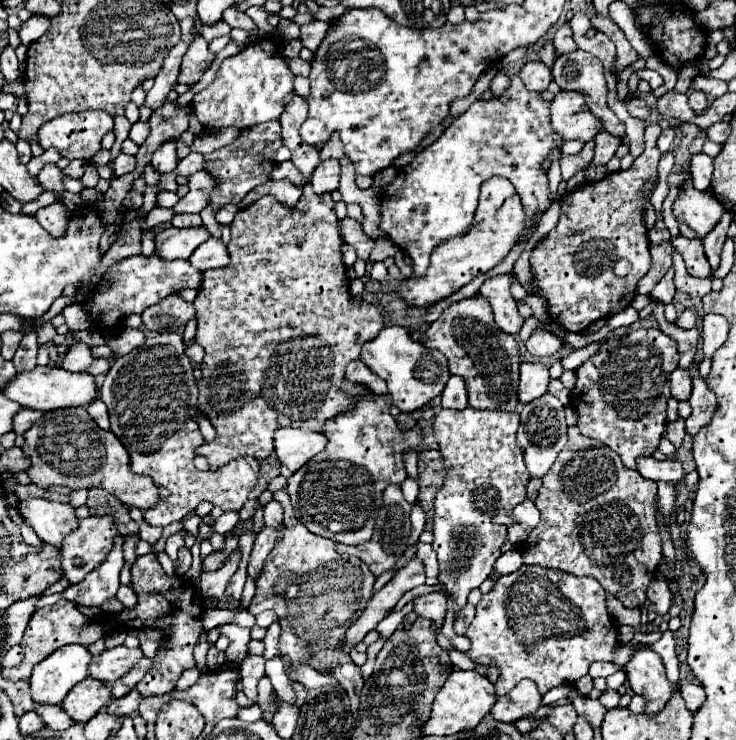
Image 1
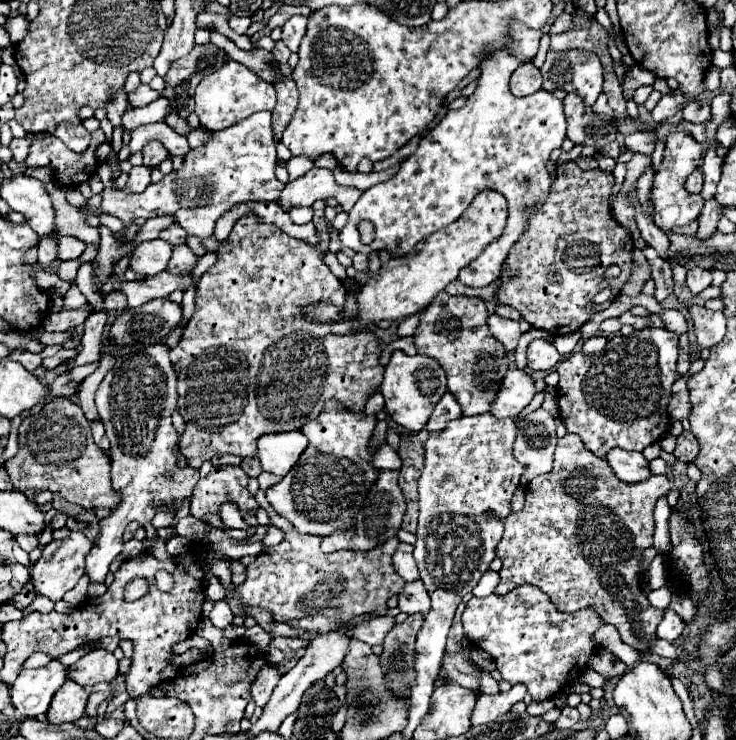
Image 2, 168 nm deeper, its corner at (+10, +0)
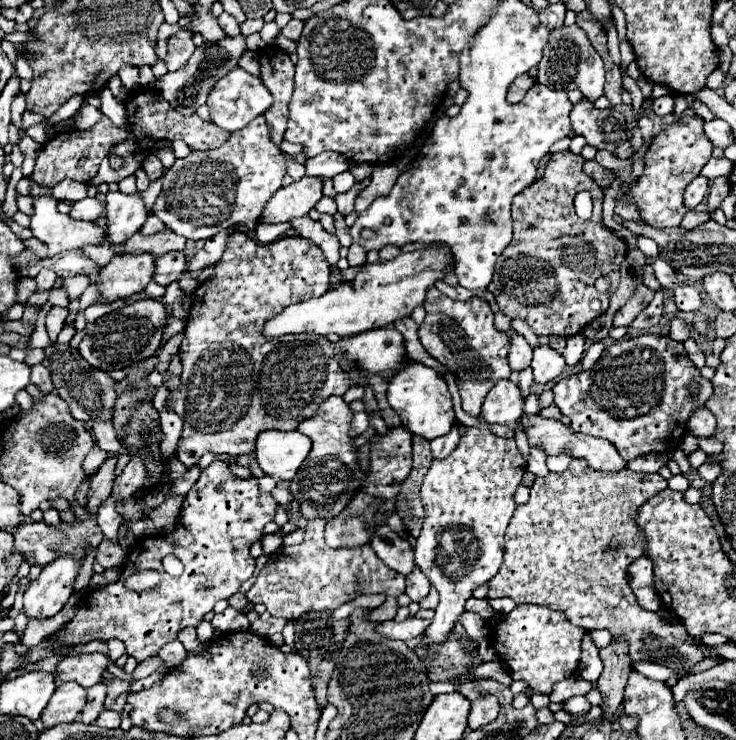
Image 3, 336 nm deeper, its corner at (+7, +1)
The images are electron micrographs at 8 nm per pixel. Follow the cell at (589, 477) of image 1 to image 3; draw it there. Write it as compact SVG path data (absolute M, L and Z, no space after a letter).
M573 459L563 473L549 473L537 477L531 487L531 497L525 505L517 505L511 523L505 533L505 561L499 573L487 583L489 599L511 597L515 603L547 605L567 615L567 619L587 631L607 629L615 639L625 639L629 645L629 657L633 661L651 661L667 665L675 671L693 667L703 657L715 653L703 653L687 641L687 631L681 623L671 625L659 617L659 613L643 609L629 585L627 567L645 555L647 537L637 525L637 513L653 495L667 489L667 481L659 473L635 473L623 469L619 473L599 473L583 459Z

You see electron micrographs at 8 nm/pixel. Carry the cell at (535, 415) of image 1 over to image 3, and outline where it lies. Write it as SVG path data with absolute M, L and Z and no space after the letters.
M531 447L529 449L529 457L527 457L527 471L531 471L533 475L547 475L549 469L547 469L547 453L541 449L541 447Z

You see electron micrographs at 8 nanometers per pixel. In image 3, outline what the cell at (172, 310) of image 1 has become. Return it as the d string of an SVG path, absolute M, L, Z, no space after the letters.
M139 299L131 305L125 305L123 309L111 311L97 319L95 323L87 325L87 335L79 343L79 353L83 359L93 365L95 369L121 369L135 361L141 361L145 357L155 355L155 351L161 345L165 323L167 323L167 309L157 299Z

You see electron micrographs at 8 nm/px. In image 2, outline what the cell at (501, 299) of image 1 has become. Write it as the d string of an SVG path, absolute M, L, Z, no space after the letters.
M492 314L492 316L488 318L488 326L490 326L490 334L492 334L498 342L504 344L506 352L514 352L514 350L516 350L518 340L520 340L520 336L522 336L518 322L506 320L506 318L500 318L500 316Z

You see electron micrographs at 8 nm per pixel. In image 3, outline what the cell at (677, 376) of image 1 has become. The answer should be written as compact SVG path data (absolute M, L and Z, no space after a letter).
M697 407L691 411L689 417L689 431L693 435L701 435L701 437L709 437L715 431L715 417L707 407Z

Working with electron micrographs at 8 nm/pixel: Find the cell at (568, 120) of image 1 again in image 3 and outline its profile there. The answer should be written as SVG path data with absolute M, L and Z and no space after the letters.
M581 99L573 105L571 111L573 131L587 139L587 143L595 149L615 149L619 147L627 135L625 117L617 109L595 109L589 99Z

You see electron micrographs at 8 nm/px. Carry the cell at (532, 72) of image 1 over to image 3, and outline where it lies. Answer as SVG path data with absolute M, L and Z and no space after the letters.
M521 75L521 77L517 77L511 85L509 85L509 93L507 93L507 99L511 101L511 103L519 103L523 97L525 97L525 93L531 89L535 85L535 79L531 77L531 75Z

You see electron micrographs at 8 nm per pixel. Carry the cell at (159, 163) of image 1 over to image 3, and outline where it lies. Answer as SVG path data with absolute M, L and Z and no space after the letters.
M139 191L127 193L107 193L107 223L109 223L109 239L117 253L123 253L123 241L139 231L139 227L147 221L147 207Z

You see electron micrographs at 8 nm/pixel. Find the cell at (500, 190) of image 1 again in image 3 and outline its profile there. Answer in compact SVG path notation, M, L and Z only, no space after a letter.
M441 243L433 245L433 247L423 247L423 249L413 251L413 253L399 253L391 261L379 259L377 263L363 265L353 283L343 283L343 285L327 291L321 297L313 297L313 299L289 305L277 317L273 317L271 321L267 321L267 325L265 325L263 331L267 333L267 337L281 337L281 335L287 335L287 333L311 333L311 335L337 333L341 337L351 337L351 335L359 335L363 331L379 329L379 327L385 327L389 323L397 321L397 319L409 317L415 307L423 305L427 289L433 287L437 281L443 281L445 275L449 271L453 271L453 269L455 269L455 257L453 257L451 249L447 245L441 245Z

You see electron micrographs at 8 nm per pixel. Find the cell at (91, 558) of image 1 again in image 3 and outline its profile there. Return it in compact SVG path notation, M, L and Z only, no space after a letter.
M65 553L57 555L51 563L47 563L41 575L31 581L25 591L25 613L27 617L53 617L67 603L73 593L75 577L81 569L81 563L75 555Z

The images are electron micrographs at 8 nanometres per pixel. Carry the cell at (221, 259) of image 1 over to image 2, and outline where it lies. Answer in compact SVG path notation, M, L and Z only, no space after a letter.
M180 244L180 246L172 248L172 258L166 266L166 272L180 274L184 270L194 270L196 262L198 262L198 258L192 254L192 250L186 244Z

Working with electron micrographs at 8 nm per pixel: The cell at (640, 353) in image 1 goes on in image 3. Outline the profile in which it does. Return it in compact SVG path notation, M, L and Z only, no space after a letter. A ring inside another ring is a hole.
M637 335L609 345L593 369L559 379L553 391L553 403L561 409L563 415L571 419L570 427L575 433L607 439L619 449L625 461L631 461L647 453L667 453L667 449L685 435L685 423L691 413L691 405L697 403L697 397L701 397L705 403L711 395L711 383L701 379L699 369L687 357L683 343L677 343L665 335ZM693 381L697 385L697 395L689 399L689 383Z

